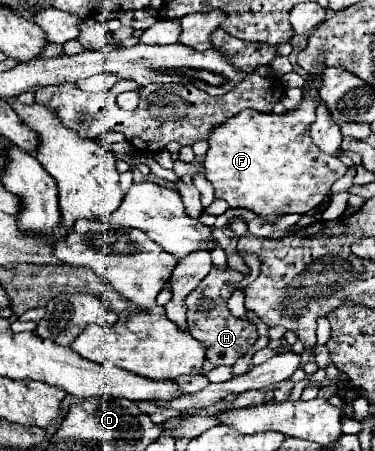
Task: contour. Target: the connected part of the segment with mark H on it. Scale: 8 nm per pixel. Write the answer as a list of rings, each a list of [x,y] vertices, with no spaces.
[[[213,267],[209,275],[199,283],[199,287],[187,297],[187,329],[197,341],[205,345],[207,359],[215,365],[231,367],[257,341],[257,327],[251,321],[241,321],[233,317],[227,309],[227,299],[241,279],[243,275],[233,269],[221,271]]]

